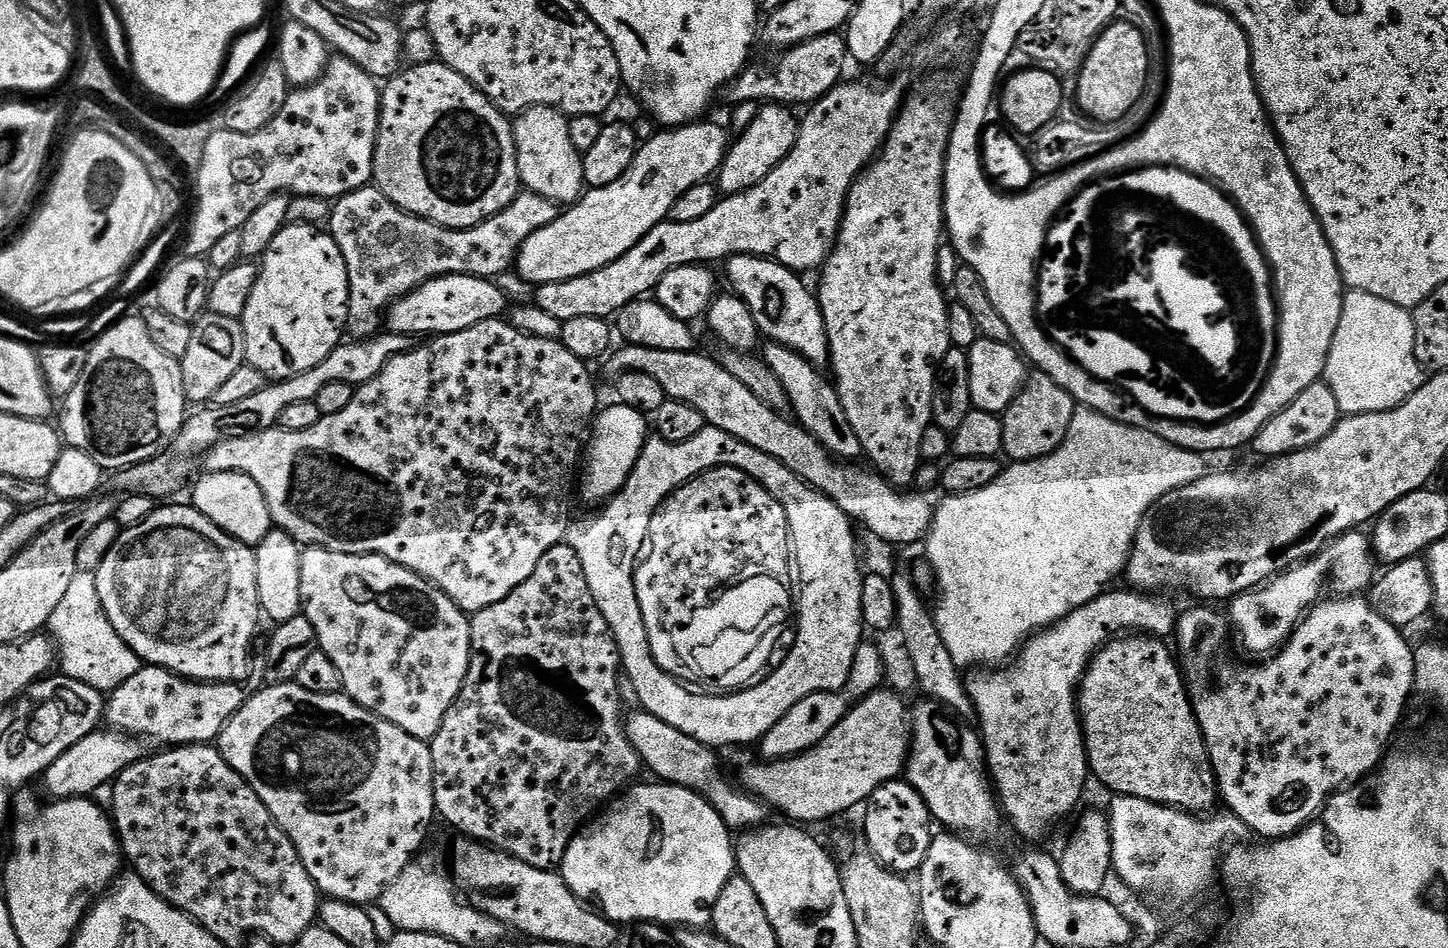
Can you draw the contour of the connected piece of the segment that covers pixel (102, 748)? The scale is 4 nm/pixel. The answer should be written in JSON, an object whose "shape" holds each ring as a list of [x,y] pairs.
{"shape":[[[97,730],[90,733],[82,742],[70,746],[58,762],[48,767],[42,777],[42,783],[48,787],[53,801],[70,800],[73,798],[91,797],[103,784],[112,784],[121,772],[142,759],[142,747],[139,739],[126,736],[115,730]]]}

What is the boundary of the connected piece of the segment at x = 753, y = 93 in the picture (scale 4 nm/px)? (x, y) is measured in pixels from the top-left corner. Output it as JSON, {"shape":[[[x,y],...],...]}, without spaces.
{"shape":[[[840,32],[822,34],[818,38],[810,38],[793,48],[783,49],[779,53],[777,60],[772,60],[769,64],[749,63],[744,71],[723,89],[722,96],[729,100],[729,105],[735,106],[747,100],[758,100],[770,104],[783,104],[785,106],[797,106],[805,104],[811,106],[817,100],[821,100],[830,90],[834,90],[845,79],[844,63],[849,63],[848,41]]]}

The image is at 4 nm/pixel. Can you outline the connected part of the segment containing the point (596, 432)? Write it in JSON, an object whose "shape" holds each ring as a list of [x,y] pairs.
{"shape":[[[612,402],[609,408],[601,407],[597,411],[586,440],[586,447],[582,452],[582,469],[584,473],[578,476],[578,492],[588,504],[603,505],[620,491],[636,459],[640,456],[640,449],[644,441],[649,439],[650,424],[645,413],[636,412],[622,403]]]}

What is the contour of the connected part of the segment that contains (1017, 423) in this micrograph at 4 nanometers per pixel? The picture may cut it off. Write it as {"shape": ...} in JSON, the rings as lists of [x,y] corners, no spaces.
{"shape":[[[1033,371],[1025,379],[1014,402],[1002,413],[1004,422],[1002,426],[1003,455],[1009,456],[1007,458],[1009,461],[1023,462],[1037,460],[1058,450],[1058,446],[1062,446],[1062,442],[1070,430],[1070,422],[1074,418],[1077,407],[1076,399],[1070,394],[1066,394],[1066,390],[1062,390],[1062,386],[1058,386],[1058,382],[1051,380],[1042,371]]]}

